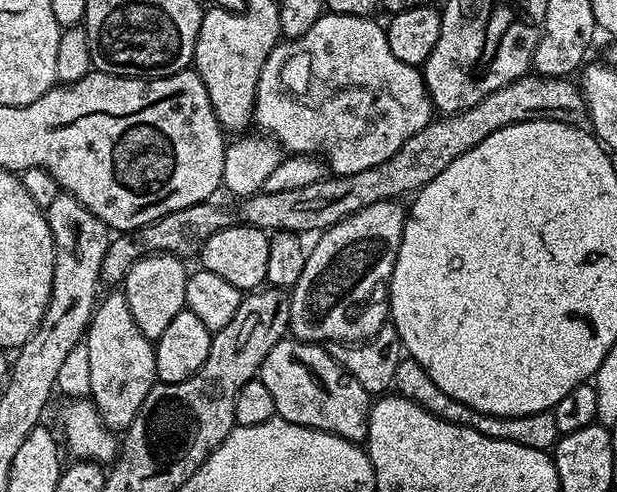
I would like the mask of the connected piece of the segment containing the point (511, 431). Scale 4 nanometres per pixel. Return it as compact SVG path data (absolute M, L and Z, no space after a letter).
M402 357L399 361L399 369L395 369L393 387L396 394L415 401L415 405L427 409L427 413L431 413L443 421L470 427L487 437L495 437L499 441L515 441L519 445L527 445L531 449L552 452L558 439L562 436L559 425L555 425L552 411L540 411L523 417L499 417L491 413L479 413L475 409L471 409L471 405L463 405L463 401L455 401L455 397L447 397L447 393L443 393L443 389L439 389L439 385L435 385L435 381L431 381L431 377L427 377L427 369L423 369L423 365L419 365L419 361L408 357Z

